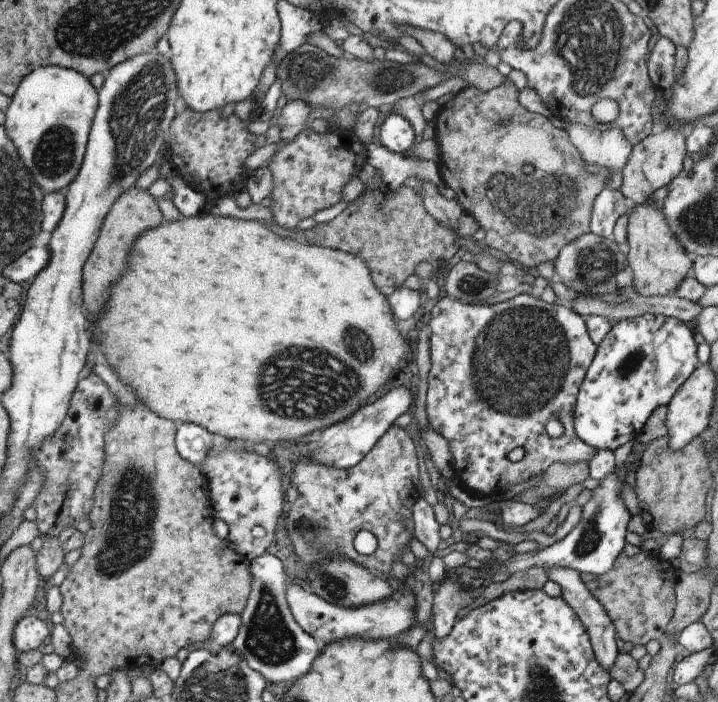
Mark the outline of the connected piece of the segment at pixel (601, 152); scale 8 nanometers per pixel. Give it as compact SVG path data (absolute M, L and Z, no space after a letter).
M569 123L564 129L584 162L601 166L611 177L627 165L632 145L618 128L610 127L606 126L604 132L601 132L583 124Z

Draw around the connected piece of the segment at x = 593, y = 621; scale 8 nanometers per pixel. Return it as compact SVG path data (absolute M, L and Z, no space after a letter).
M552 567L545 570L548 580L553 580L562 589L561 597L575 610L587 630L590 637L593 651L601 665L605 666L611 674L611 666L616 660L619 650L616 646L615 626L612 626L612 619L609 617L607 610L602 606L601 602L591 595L591 590L584 584L581 579L581 572L576 569L567 569L564 567Z

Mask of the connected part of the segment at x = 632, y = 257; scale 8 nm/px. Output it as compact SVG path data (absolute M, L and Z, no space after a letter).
M651 196L643 205L629 202L627 242L631 250L627 256L627 266L634 274L633 288L636 293L642 296L666 296L674 294L682 281L692 273L694 259L668 228L663 210L650 206L650 203Z

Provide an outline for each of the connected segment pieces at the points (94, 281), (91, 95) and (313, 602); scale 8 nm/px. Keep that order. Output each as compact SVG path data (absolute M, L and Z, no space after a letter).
M132 185L116 198L106 213L100 227L99 237L83 266L83 290L84 300L86 300L84 304L88 304L86 316L88 325L93 325L94 320L94 318L90 320L88 316L94 316L100 310L98 304L106 300L113 282L125 274L129 250L136 237L139 237L146 229L154 229L155 226L164 222L163 214L156 203L157 200L150 195L148 190Z
M48 65L27 74L10 99L4 126L36 184L44 193L66 190L80 170L99 92L77 70Z
M288 582L285 588L285 597L294 618L300 626L322 644L350 637L372 638L372 640L393 639L395 636L407 633L415 623L416 597L414 591L406 587L397 590L386 600L366 603L359 607L333 605L314 594L312 590L305 590L301 584L296 585L291 582Z

